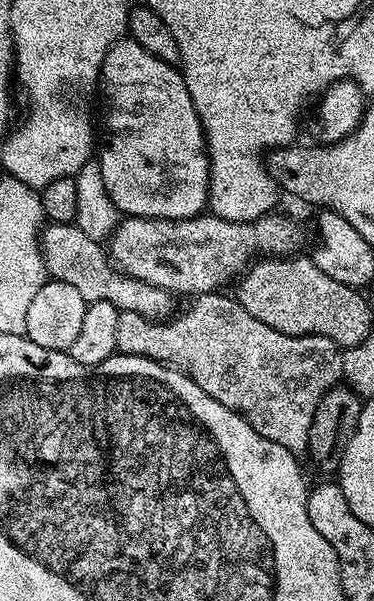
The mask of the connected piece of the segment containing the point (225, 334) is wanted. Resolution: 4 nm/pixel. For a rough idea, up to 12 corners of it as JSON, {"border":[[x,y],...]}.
{"border":[[233,296],[119,312],[116,350],[180,370],[264,439],[309,450],[332,339]]}

